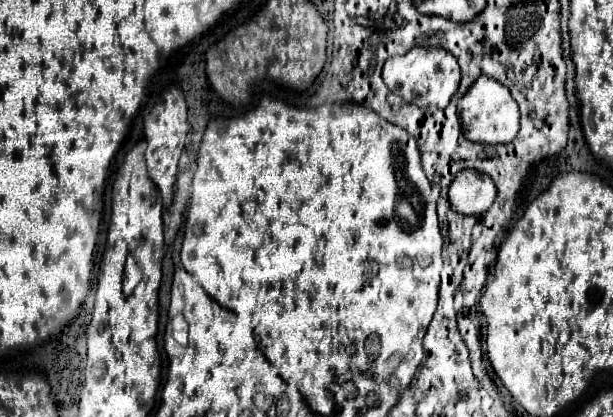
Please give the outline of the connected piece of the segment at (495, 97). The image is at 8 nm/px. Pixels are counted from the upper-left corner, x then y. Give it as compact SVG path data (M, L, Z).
M481 76L469 92L459 100L459 116L461 116L461 130L467 140L479 144L507 144L519 132L519 106L513 100L507 86L501 82Z

